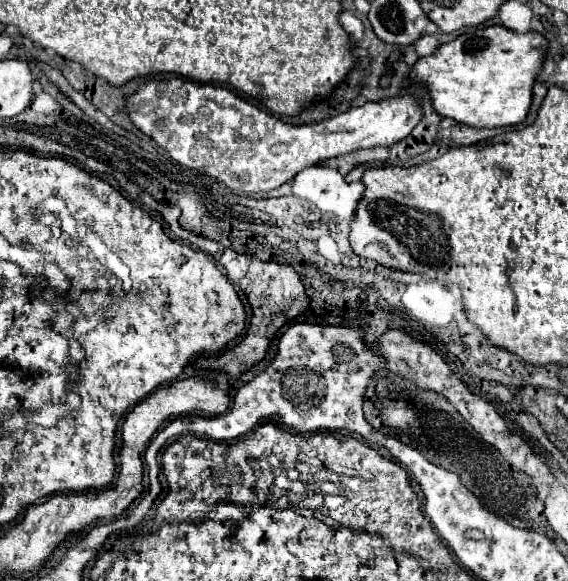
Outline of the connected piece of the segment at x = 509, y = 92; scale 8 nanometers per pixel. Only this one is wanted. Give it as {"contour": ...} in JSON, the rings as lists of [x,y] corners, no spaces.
{"contour":[[[487,26],[461,34],[457,40],[449,44],[441,44],[441,48],[417,60],[411,70],[411,78],[421,80],[431,98],[435,110],[445,118],[455,118],[459,124],[467,124],[473,128],[497,128],[497,126],[515,126],[521,124],[533,102],[533,86],[539,70],[543,68],[545,56],[549,50],[549,40],[539,32],[519,34],[505,26]]]}

